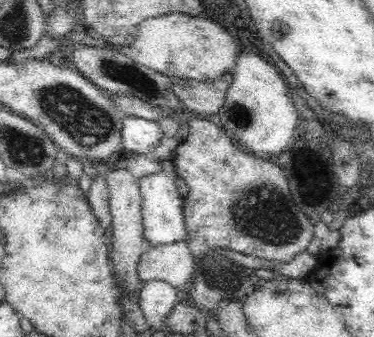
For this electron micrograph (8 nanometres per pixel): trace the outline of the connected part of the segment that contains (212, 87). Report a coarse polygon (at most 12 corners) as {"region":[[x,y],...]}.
{"region":[[232,72],[211,82],[171,77],[184,109],[207,117],[225,104]]}

